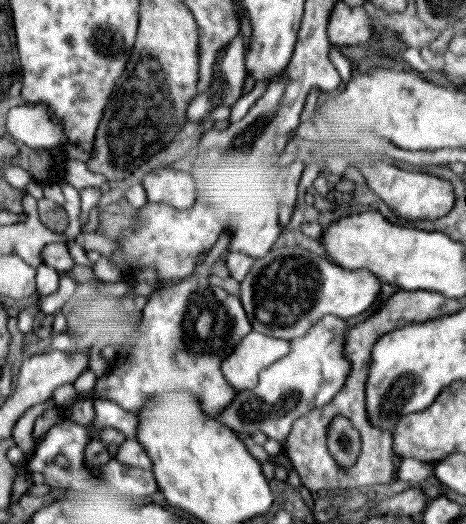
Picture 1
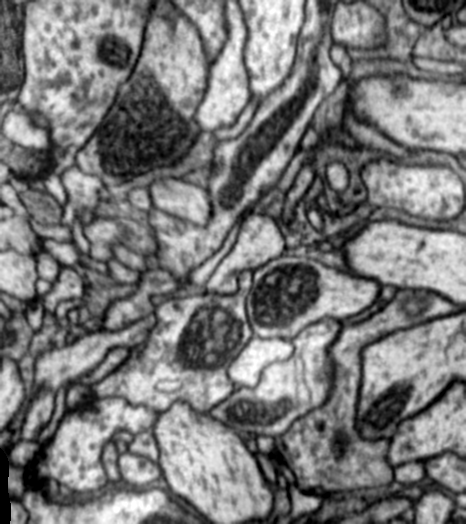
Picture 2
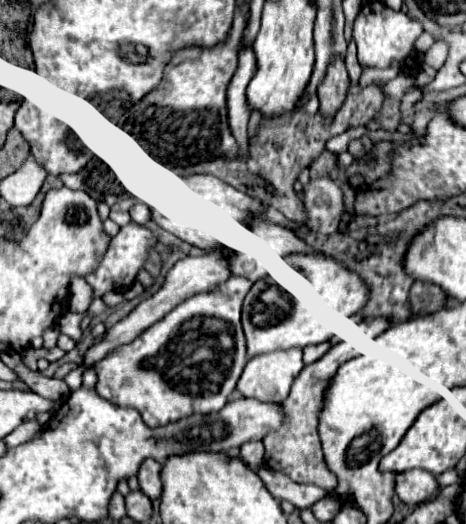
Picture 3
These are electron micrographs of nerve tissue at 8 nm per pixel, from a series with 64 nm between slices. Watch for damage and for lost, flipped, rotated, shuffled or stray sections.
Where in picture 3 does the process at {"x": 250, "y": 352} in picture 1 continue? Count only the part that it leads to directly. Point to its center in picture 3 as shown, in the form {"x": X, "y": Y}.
{"x": 269, "y": 378}

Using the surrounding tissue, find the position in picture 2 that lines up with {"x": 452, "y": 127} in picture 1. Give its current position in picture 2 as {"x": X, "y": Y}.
{"x": 447, "y": 120}

